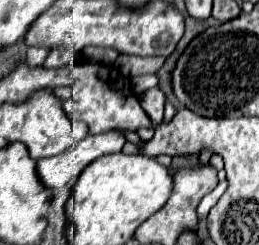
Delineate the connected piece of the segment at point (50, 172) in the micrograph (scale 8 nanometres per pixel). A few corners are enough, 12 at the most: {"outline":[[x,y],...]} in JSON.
{"outline":[[119,130],[87,136],[63,154],[39,160],[45,186],[75,182],[87,164],[119,152]]}

